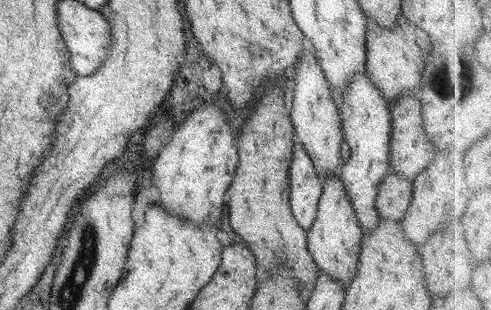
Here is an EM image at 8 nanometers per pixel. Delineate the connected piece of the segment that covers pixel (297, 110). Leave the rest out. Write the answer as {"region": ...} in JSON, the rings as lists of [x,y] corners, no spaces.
{"region":[[[308,50],[301,56],[297,65],[287,68],[286,76],[293,75],[293,83],[296,83],[296,89],[293,89],[294,99],[292,103],[292,108],[290,109],[291,123],[293,124],[294,135],[296,140],[303,144],[305,150],[313,164],[315,164],[315,170],[317,170],[317,176],[321,181],[325,181],[327,174],[333,172],[339,164],[341,164],[341,142],[344,140],[341,134],[341,118],[340,111],[336,104],[336,96],[333,91],[331,91],[331,86],[329,86],[329,80],[325,78],[325,72],[321,71],[321,66],[319,66],[319,58]]]}

